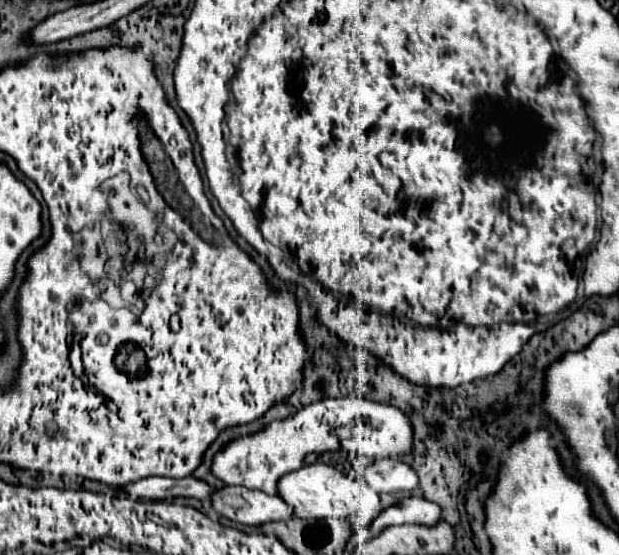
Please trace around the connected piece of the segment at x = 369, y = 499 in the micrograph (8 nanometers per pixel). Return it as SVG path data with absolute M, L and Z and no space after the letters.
M314 463L304 465L298 471L286 473L276 483L278 497L286 501L292 507L292 515L298 519L328 519L328 517L350 517L354 513L360 513L362 527L366 527L374 515L380 513L380 497L376 491L372 491L364 481L354 481L350 475L338 473L338 469Z

